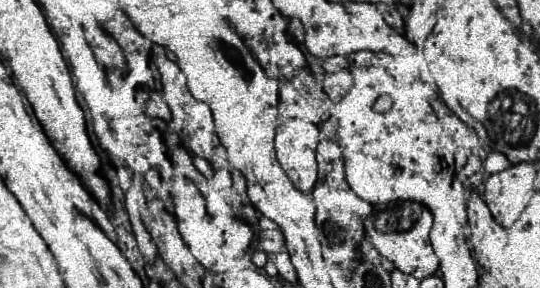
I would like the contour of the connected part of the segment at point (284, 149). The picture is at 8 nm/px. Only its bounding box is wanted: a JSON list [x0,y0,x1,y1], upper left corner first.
[276,119,320,191]

